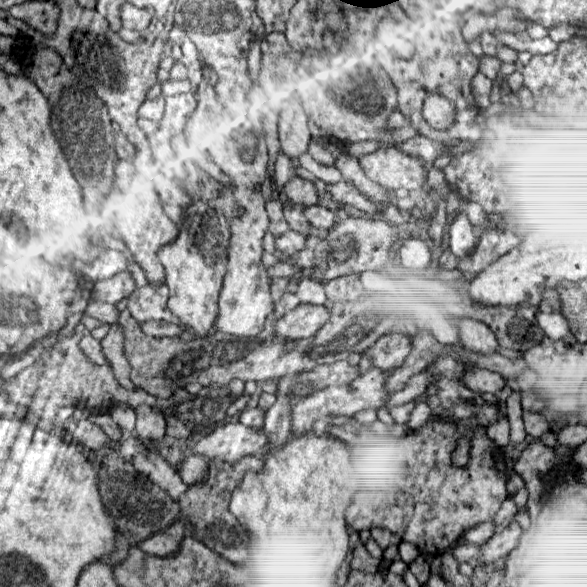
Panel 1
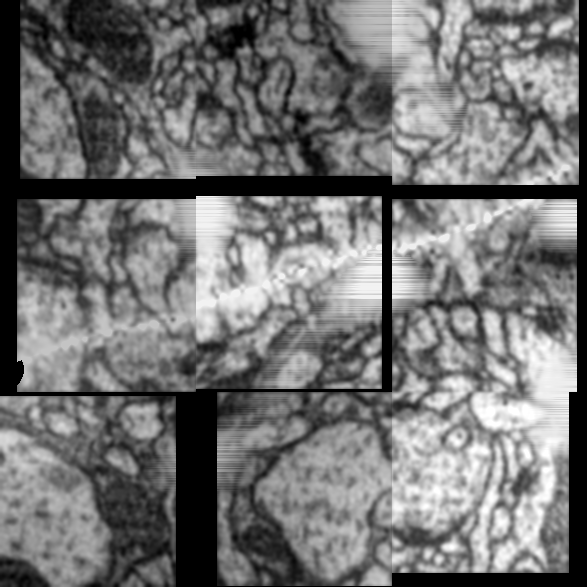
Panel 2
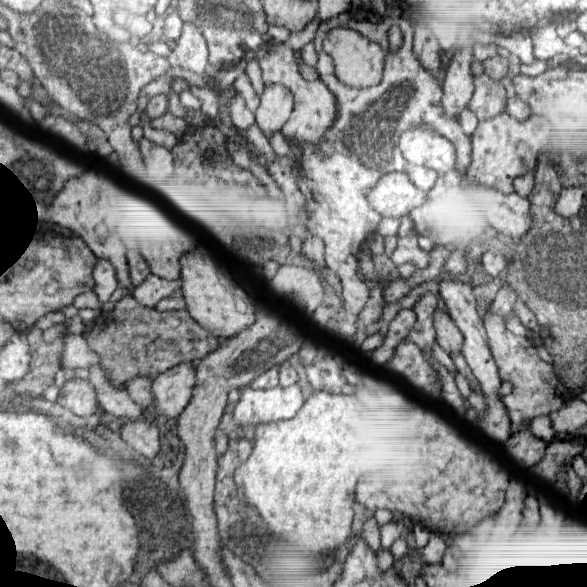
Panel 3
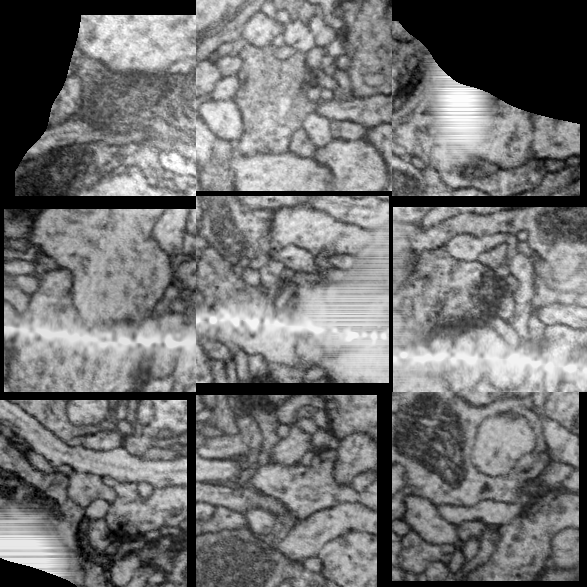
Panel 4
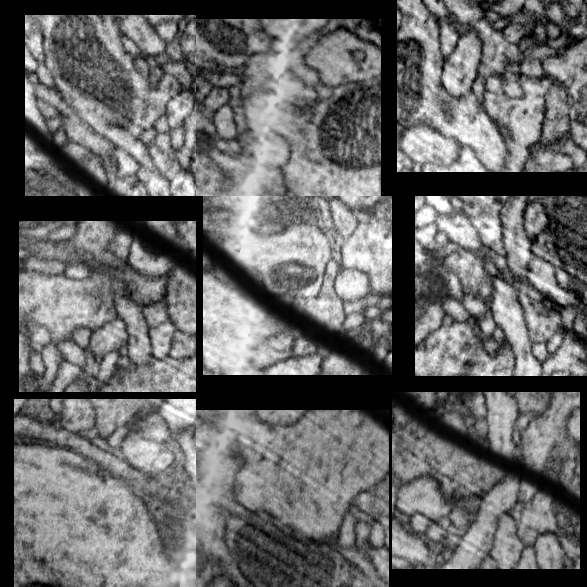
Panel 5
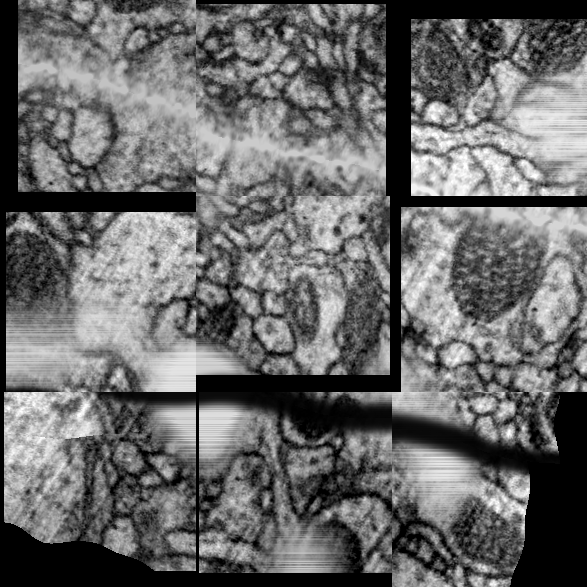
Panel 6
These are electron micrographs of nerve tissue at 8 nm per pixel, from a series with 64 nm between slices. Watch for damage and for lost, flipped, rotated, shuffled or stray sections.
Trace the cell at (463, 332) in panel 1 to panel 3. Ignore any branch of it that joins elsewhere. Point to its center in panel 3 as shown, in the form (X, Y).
(449, 337)

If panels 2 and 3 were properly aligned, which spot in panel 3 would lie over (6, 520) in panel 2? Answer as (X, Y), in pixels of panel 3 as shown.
(20, 512)

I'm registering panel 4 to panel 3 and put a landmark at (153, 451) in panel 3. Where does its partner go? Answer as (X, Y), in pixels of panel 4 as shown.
(191, 102)

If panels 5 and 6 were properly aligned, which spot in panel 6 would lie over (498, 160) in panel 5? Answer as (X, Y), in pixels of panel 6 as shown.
(481, 144)

